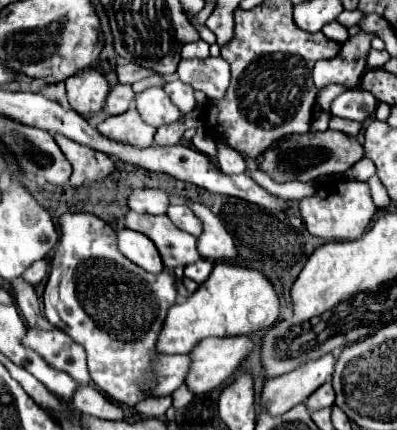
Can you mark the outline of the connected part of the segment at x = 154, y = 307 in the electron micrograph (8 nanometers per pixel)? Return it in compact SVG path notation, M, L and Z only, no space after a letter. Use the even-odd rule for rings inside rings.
M91 213L61 215L59 231L61 239L43 293L45 317L85 347L93 383L117 403L135 407L145 397L137 381L151 375L155 341L177 297L175 275L167 269L157 275L147 273L127 261L117 249L117 233Z

